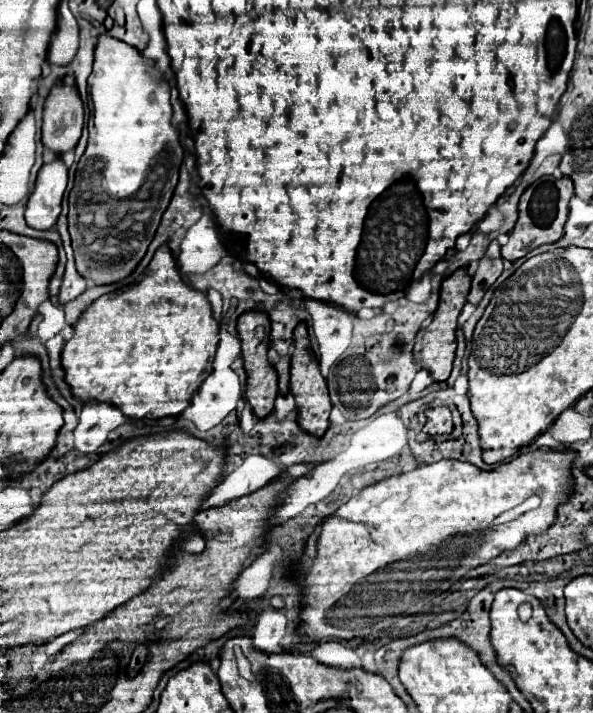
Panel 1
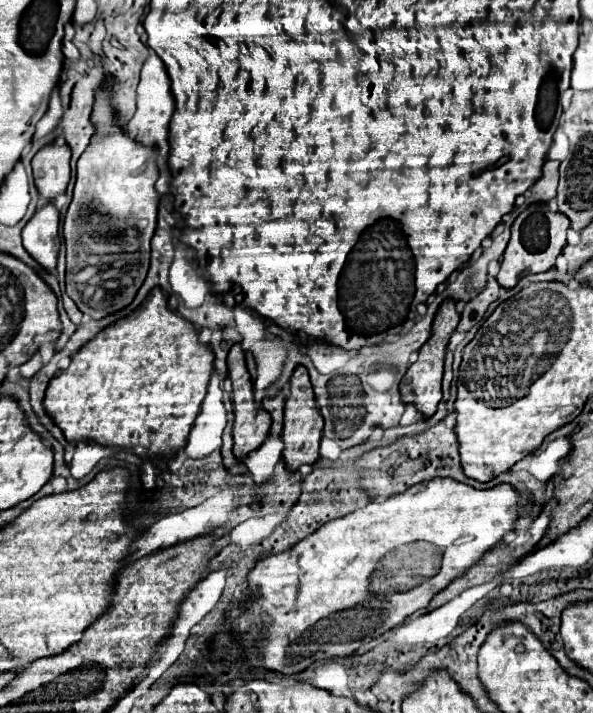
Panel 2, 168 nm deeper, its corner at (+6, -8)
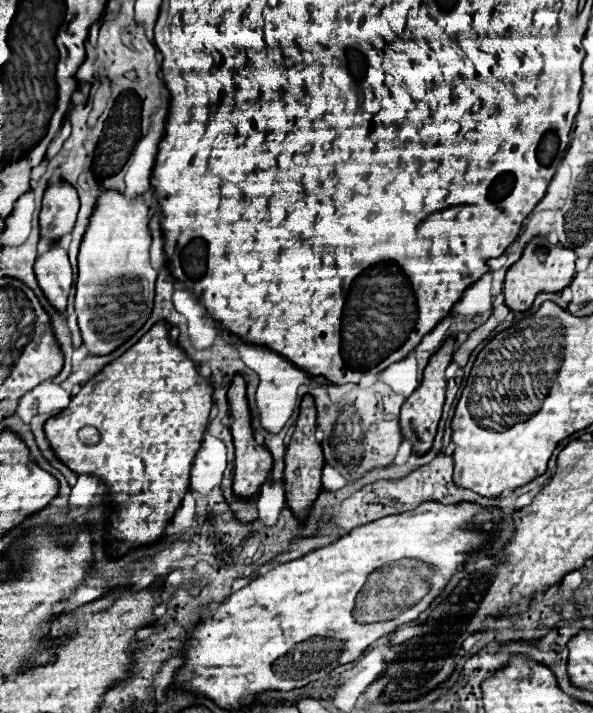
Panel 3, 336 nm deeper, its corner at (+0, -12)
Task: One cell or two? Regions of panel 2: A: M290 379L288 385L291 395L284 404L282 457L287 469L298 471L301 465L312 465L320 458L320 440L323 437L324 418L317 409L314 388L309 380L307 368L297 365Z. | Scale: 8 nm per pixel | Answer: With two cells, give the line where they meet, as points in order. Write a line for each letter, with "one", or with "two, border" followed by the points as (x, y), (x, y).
A: one

